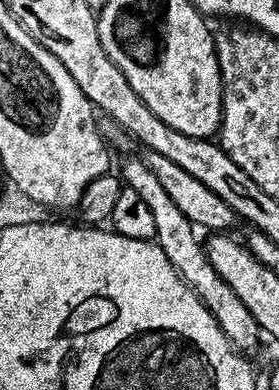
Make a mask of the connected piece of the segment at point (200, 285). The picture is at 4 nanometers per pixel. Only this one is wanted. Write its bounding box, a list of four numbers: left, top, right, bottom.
[120,156,260,353]

